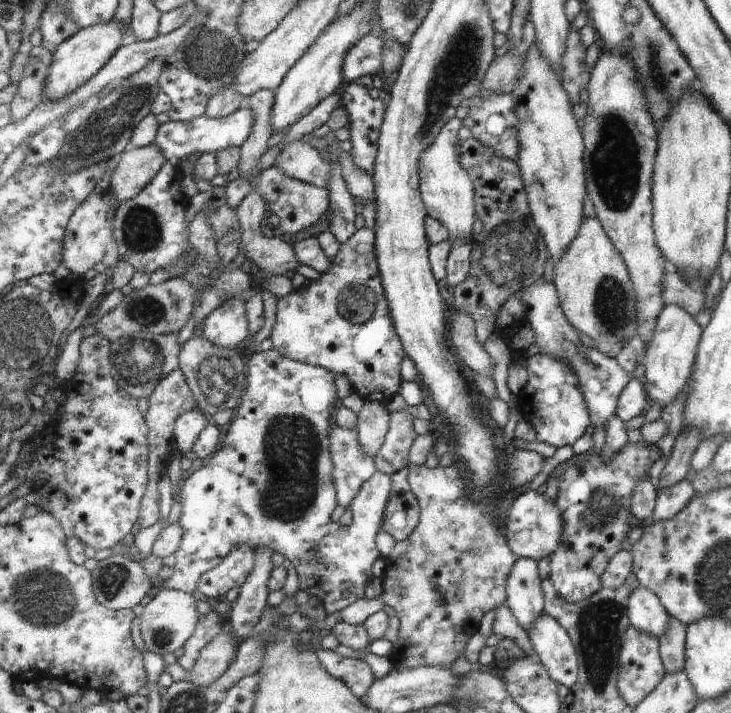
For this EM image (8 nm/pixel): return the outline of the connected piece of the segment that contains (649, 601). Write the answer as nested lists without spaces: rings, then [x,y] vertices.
[[[635,588],[629,594],[627,611],[629,624],[638,630],[650,633],[658,640],[664,634],[670,614],[659,603],[657,596],[647,588]]]

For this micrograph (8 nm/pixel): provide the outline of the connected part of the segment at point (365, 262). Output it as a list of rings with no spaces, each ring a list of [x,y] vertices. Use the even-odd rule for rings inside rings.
[[[363,227],[341,245],[330,270],[306,289],[293,290],[279,299],[278,324],[271,336],[274,348],[291,359],[324,367],[338,376],[346,376],[364,400],[392,407],[400,399],[404,384],[402,364],[406,347],[397,331],[377,253],[377,232]]]

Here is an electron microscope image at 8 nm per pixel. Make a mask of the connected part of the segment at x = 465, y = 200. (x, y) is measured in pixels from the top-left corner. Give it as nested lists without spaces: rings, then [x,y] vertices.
[[[453,118],[434,144],[425,152],[421,160],[422,192],[429,214],[440,219],[450,229],[450,240],[472,237],[477,216],[477,190],[475,182],[469,171],[462,164],[462,144],[460,130],[465,126],[460,118]]]

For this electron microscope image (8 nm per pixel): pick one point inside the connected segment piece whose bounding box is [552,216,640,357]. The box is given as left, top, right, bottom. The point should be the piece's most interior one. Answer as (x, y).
(597, 294)

